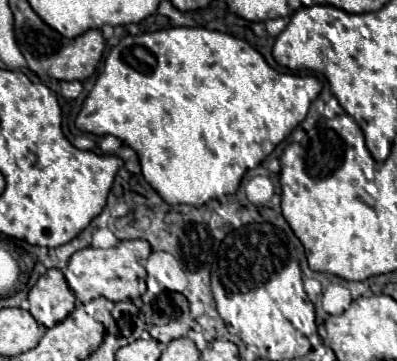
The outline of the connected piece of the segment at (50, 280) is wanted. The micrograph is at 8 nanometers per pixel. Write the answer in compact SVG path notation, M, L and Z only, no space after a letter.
M49 269L29 291L31 315L43 327L61 323L75 307L76 297L59 269Z

